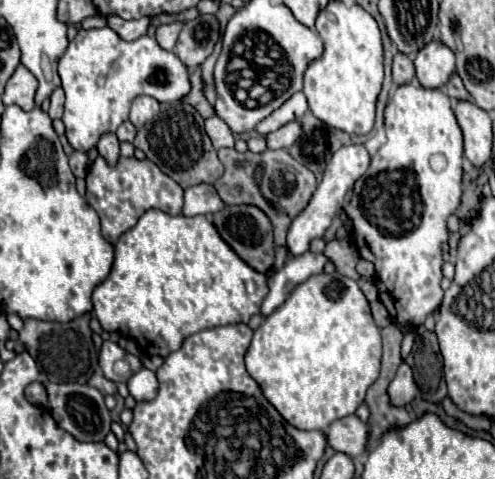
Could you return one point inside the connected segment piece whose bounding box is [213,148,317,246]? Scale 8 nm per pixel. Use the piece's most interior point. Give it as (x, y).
(271, 180)

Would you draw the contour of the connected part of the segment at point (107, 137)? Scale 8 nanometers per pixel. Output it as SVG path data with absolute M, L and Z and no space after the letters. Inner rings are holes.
M103 134L99 138L99 142L97 142L97 150L109 164L115 164L117 156L119 156L119 140L117 140L117 136L115 134Z

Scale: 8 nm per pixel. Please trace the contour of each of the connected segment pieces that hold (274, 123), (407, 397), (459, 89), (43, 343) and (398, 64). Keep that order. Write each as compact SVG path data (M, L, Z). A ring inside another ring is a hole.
M297 92L293 94L283 106L279 106L273 114L269 114L265 120L261 120L257 124L257 132L259 134L269 134L269 132L275 132L277 128L285 126L287 122L293 122L293 120L299 120L307 110L307 98L303 92Z
M403 362L397 370L397 376L393 378L393 382L389 384L389 396L391 396L391 404L395 406L405 406L409 404L415 396L419 394L419 388L415 384L413 378L413 370L409 368L407 362Z
M453 72L451 74L451 78L447 80L447 84L441 88L447 96L451 96L451 98L459 98L459 100L469 100L471 96L469 96L469 92L465 90L465 86L463 86L463 82L461 82L461 78L459 78L459 74L457 72Z
M83 314L67 324L61 322L41 322L41 320L25 320L23 330L19 332L19 342L37 362L37 368L49 382L75 382L87 384L93 370L97 368L97 350L91 340L89 328L91 314Z
M397 52L393 58L393 82L395 84L407 84L415 78L413 70L413 60L407 54Z

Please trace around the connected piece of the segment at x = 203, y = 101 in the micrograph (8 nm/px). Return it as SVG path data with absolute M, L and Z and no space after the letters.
M193 72L191 74L191 84L193 84L193 90L189 92L189 96L185 96L185 104L191 104L203 118L211 118L215 116L215 108L213 104L209 104L209 100L205 98L203 94L203 78L201 78L201 72Z

